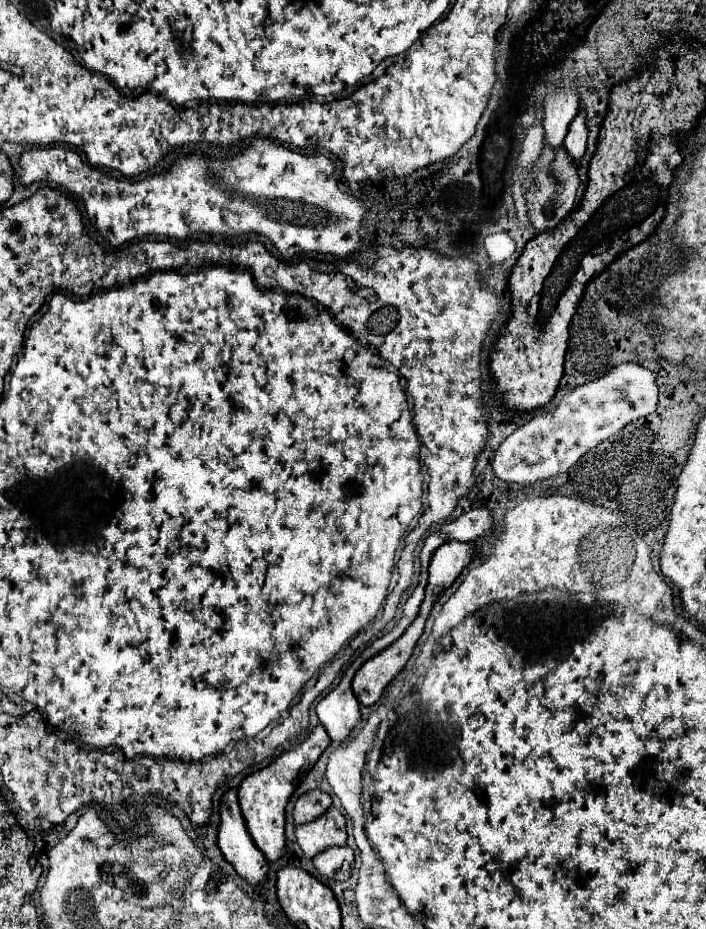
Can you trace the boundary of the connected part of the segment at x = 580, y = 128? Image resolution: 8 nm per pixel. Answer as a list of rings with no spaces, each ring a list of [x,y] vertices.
[[[579,111],[575,121],[569,125],[569,133],[565,137],[563,147],[567,149],[567,155],[573,159],[575,165],[581,163],[581,157],[585,153],[585,143],[587,143],[587,127],[585,127],[585,113]]]

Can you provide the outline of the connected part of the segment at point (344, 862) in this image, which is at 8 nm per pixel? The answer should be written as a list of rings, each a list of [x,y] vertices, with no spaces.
[[[345,845],[345,847],[329,847],[321,853],[317,853],[313,857],[313,863],[317,867],[317,871],[325,877],[331,879],[347,879],[351,873],[351,865],[353,865],[353,851]]]

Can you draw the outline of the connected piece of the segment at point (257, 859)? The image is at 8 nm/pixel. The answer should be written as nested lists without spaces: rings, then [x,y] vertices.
[[[229,789],[221,799],[221,823],[219,823],[219,849],[235,871],[251,885],[263,883],[267,873],[267,859],[251,841],[241,807],[237,801],[237,789]]]

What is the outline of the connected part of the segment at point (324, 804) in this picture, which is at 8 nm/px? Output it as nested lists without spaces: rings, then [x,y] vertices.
[[[313,789],[303,793],[297,803],[295,803],[295,811],[293,811],[293,819],[295,825],[303,825],[309,823],[313,819],[317,819],[319,815],[323,815],[327,809],[331,807],[331,797],[321,791],[321,789]]]

